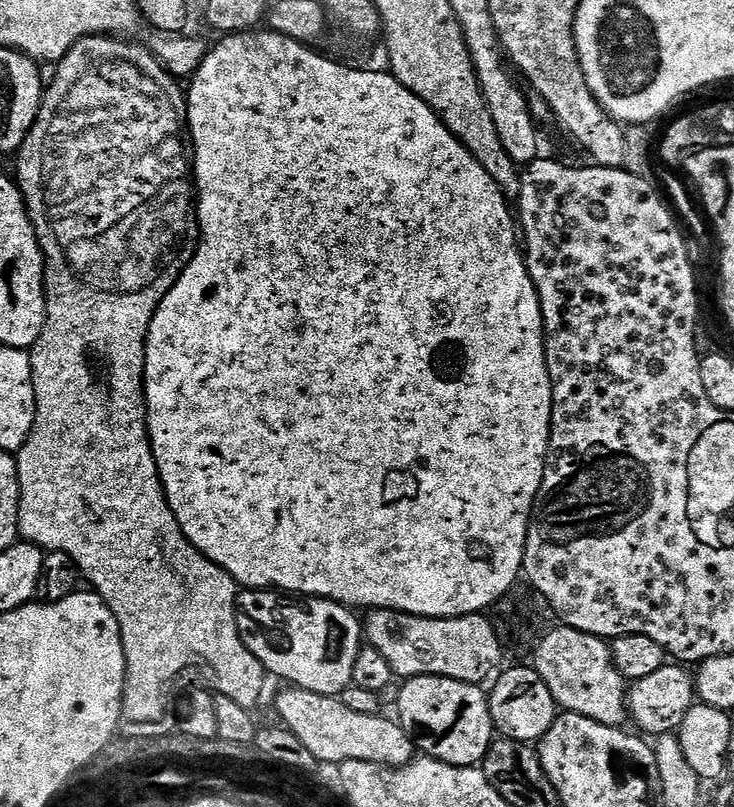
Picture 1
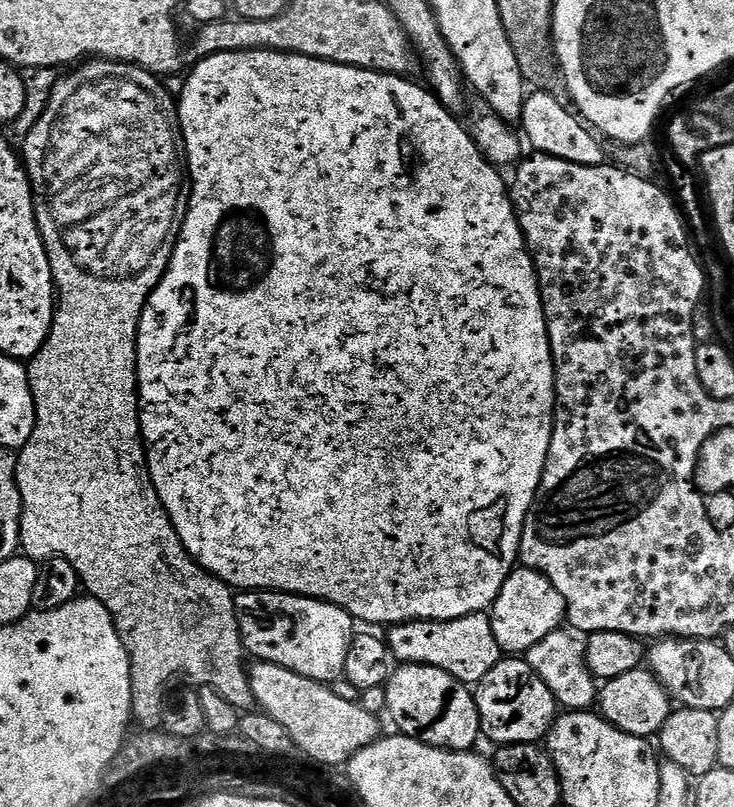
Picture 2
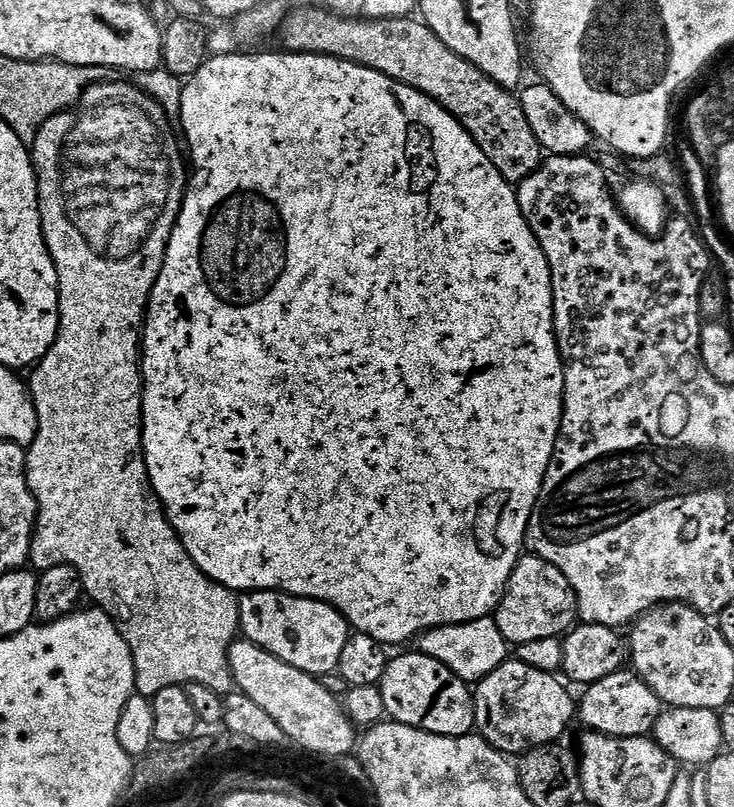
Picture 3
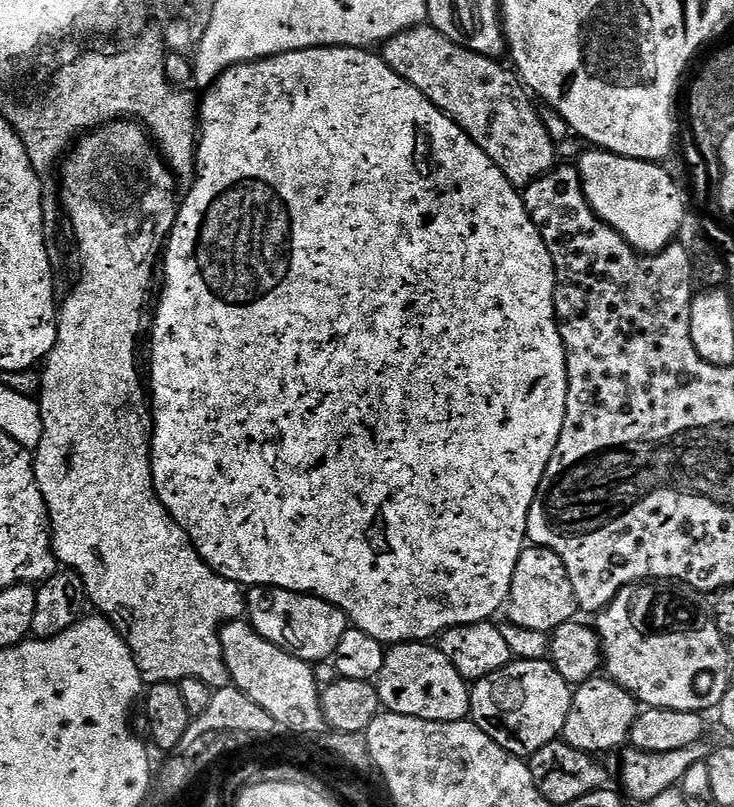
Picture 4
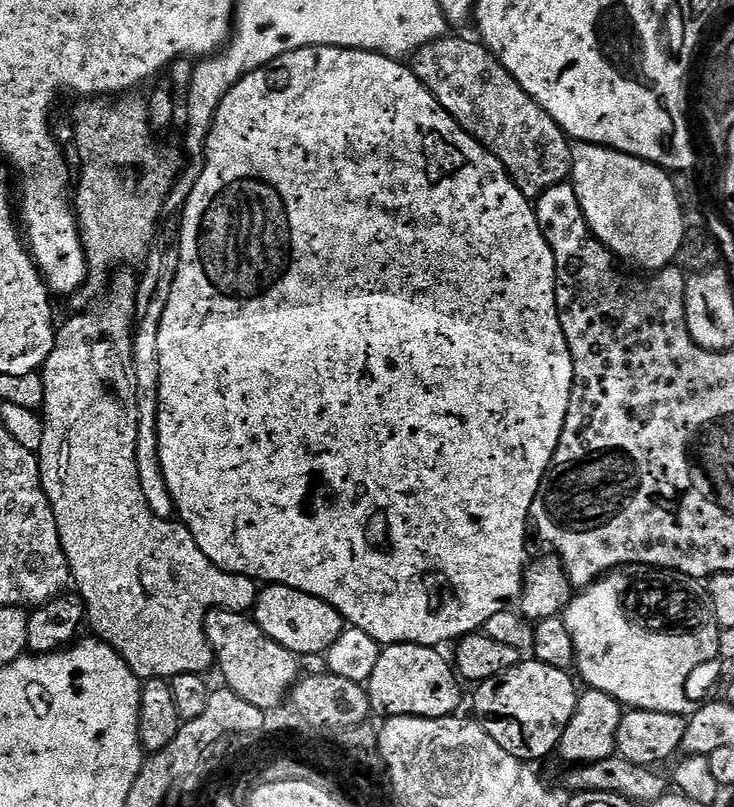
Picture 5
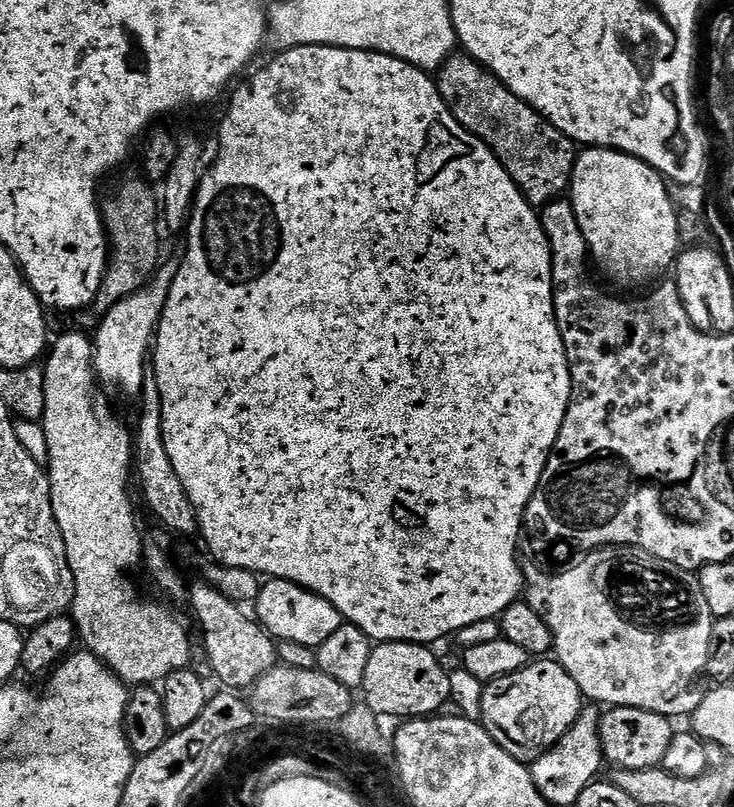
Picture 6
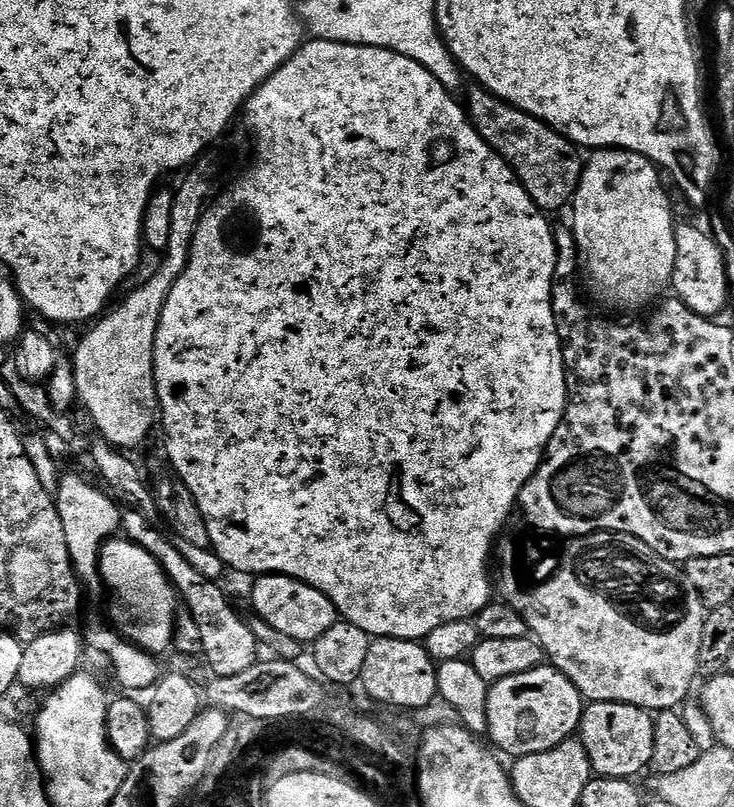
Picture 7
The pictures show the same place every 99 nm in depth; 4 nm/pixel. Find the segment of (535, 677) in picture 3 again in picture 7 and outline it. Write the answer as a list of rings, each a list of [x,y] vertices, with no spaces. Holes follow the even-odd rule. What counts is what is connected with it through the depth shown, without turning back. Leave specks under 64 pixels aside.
[[[555,666],[526,670],[526,674],[502,678],[489,687],[487,735],[492,736],[491,743],[497,749],[510,752],[514,758],[542,754],[579,729],[585,707],[586,701],[574,682]]]

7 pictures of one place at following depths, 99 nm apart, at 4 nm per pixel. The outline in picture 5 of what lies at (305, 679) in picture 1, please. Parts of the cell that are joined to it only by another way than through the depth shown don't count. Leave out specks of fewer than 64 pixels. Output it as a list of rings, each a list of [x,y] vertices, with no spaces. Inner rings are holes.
[[[268,584],[259,589],[254,605],[254,619],[265,634],[274,638],[274,642],[300,658],[327,653],[328,648],[338,642],[346,627],[346,621],[337,608],[330,606],[322,598],[314,598],[302,590],[294,590],[281,584]]]

